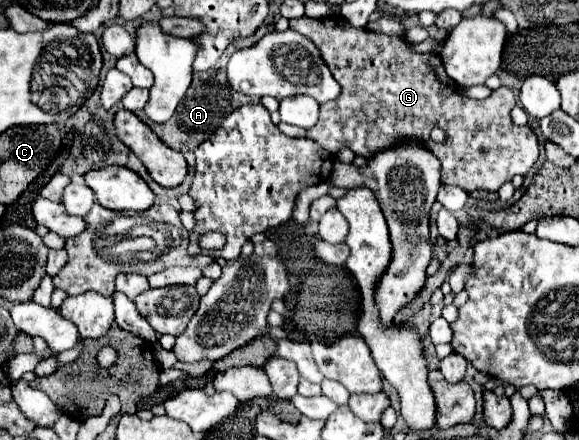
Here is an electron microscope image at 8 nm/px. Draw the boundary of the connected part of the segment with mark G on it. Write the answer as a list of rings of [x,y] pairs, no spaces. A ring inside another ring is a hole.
[[[332,16],[324,20],[312,20],[312,18],[298,18],[292,20],[290,26],[304,36],[308,36],[318,50],[322,52],[322,58],[326,60],[332,76],[342,86],[342,94],[320,106],[320,120],[314,128],[306,132],[308,138],[312,138],[316,144],[320,144],[324,150],[336,154],[340,148],[348,146],[354,154],[372,158],[378,150],[392,146],[398,140],[418,138],[442,164],[442,184],[454,184],[460,186],[466,192],[472,190],[498,190],[504,182],[510,182],[516,174],[526,174],[534,162],[538,160],[538,136],[534,130],[526,126],[516,126],[510,118],[510,110],[514,108],[514,94],[510,88],[500,86],[484,100],[472,100],[464,94],[458,94],[458,86],[452,78],[448,78],[442,60],[438,54],[420,54],[414,52],[400,36],[386,36],[370,30],[354,28],[348,20],[342,16]],[[438,126],[448,134],[446,144],[436,144],[430,140],[430,130]]]

